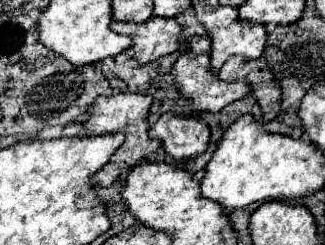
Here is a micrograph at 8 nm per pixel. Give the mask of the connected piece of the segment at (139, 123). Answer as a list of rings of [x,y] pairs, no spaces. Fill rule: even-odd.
[[[117,94],[117,96],[101,96],[95,100],[95,106],[91,106],[89,114],[91,118],[85,122],[85,126],[89,128],[89,134],[109,134],[109,132],[123,132],[127,136],[125,144],[111,156],[111,162],[105,166],[105,170],[99,170],[99,174],[95,176],[95,182],[99,186],[111,186],[113,182],[117,182],[119,176],[127,174],[129,170],[133,170],[133,166],[155,154],[161,148],[161,140],[153,140],[149,138],[149,124],[147,124],[147,116],[149,116],[149,108],[153,104],[153,96],[141,96],[141,94]]]

